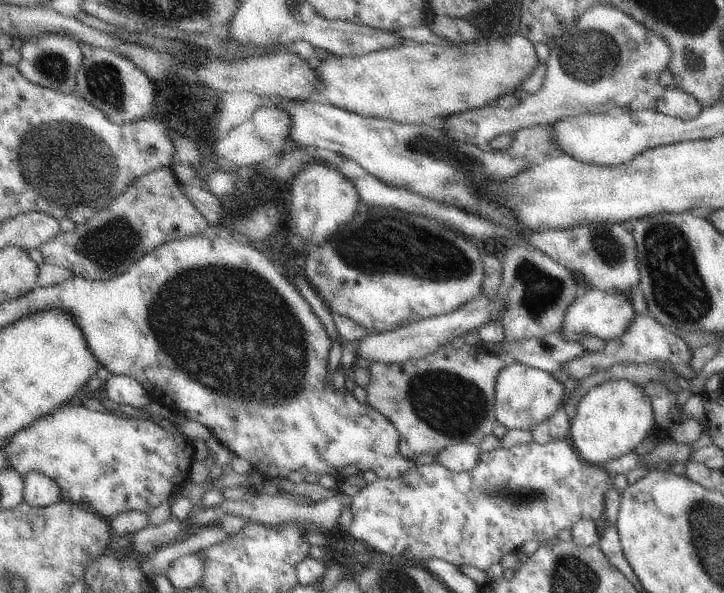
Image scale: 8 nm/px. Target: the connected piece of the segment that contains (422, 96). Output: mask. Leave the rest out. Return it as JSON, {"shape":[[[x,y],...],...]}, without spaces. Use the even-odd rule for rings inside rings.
{"shape":[[[514,34],[505,40],[500,37],[482,38],[457,47],[407,43],[356,57],[336,55],[322,60],[314,70],[321,85],[317,99],[322,102],[362,117],[382,118],[408,125],[434,125],[449,115],[496,104],[500,96],[513,94],[515,88],[522,90],[522,80],[528,78],[538,64],[533,43],[522,34]]]}

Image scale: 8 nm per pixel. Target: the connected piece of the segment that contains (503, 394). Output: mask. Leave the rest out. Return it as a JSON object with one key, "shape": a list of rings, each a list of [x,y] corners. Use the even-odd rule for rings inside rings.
{"shape":[[[510,362],[495,382],[495,418],[506,429],[534,431],[542,422],[552,418],[562,407],[565,385],[557,376],[528,367],[520,362]]]}

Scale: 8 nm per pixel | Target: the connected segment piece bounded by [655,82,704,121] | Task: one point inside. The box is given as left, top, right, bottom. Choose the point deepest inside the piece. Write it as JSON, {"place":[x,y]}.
{"place":[674,103]}

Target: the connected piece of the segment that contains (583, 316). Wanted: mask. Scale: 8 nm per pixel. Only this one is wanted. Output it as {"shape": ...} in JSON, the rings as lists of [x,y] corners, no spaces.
{"shape":[[[590,289],[582,297],[578,297],[568,308],[563,321],[563,330],[558,333],[566,341],[577,341],[580,335],[593,335],[608,342],[618,339],[633,324],[636,312],[633,302],[624,293],[608,293],[599,289]]]}

